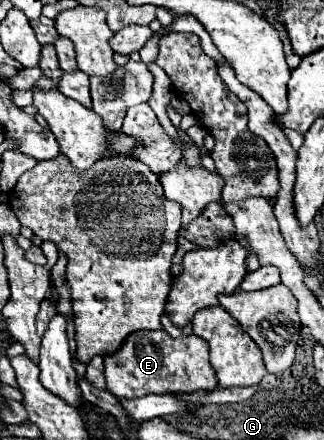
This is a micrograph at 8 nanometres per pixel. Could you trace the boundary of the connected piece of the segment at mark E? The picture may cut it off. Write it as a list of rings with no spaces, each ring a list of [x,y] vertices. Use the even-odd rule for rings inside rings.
[[[137,331],[125,339],[117,353],[105,355],[105,381],[115,397],[143,397],[147,393],[175,393],[213,389],[217,385],[215,371],[209,363],[209,345],[197,335],[181,335],[173,339],[167,331]]]

